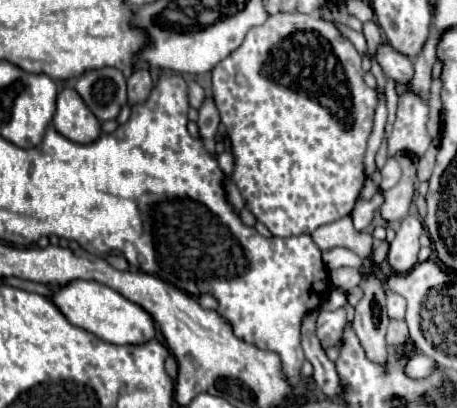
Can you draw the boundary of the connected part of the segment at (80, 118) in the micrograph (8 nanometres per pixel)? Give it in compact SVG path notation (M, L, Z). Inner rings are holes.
M63 88L57 94L53 126L65 138L79 144L89 144L101 136L99 120L93 116L93 112L89 112L87 104L81 100L81 96L77 96L73 88Z

